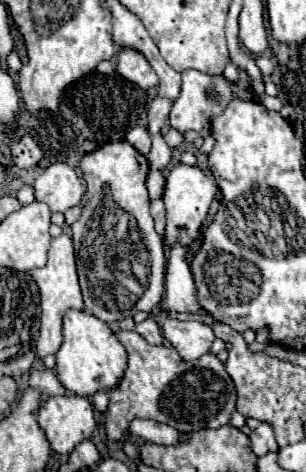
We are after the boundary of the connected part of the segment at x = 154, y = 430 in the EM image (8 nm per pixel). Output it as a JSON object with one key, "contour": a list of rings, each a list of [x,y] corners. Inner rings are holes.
{"contour":[[[133,419],[131,421],[131,433],[151,441],[151,443],[159,443],[159,445],[177,445],[179,441],[183,441],[185,433],[165,425],[165,423],[157,423],[153,419]]]}

